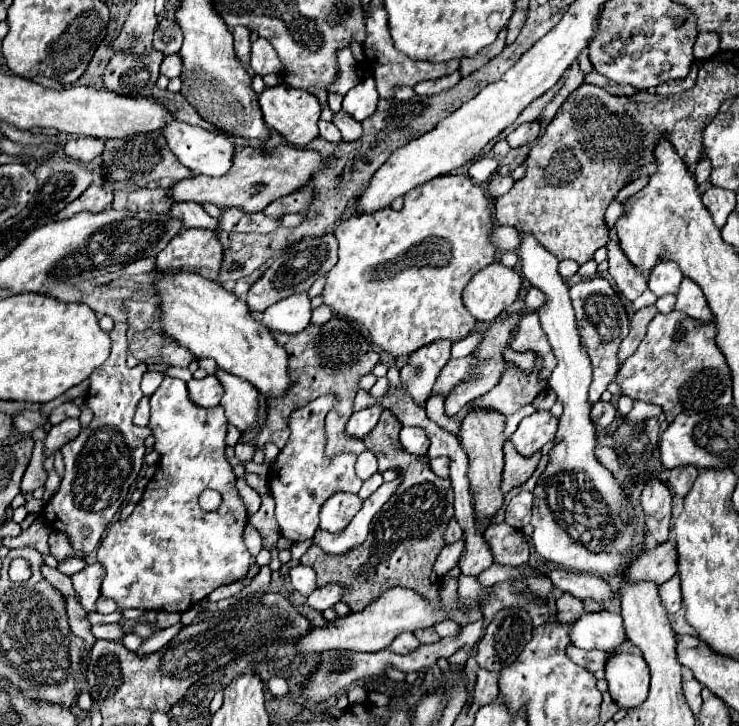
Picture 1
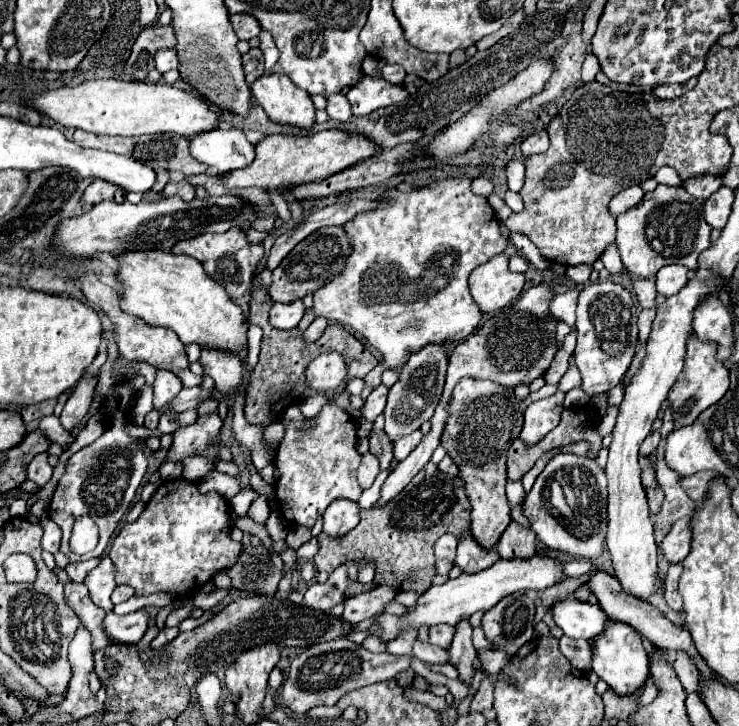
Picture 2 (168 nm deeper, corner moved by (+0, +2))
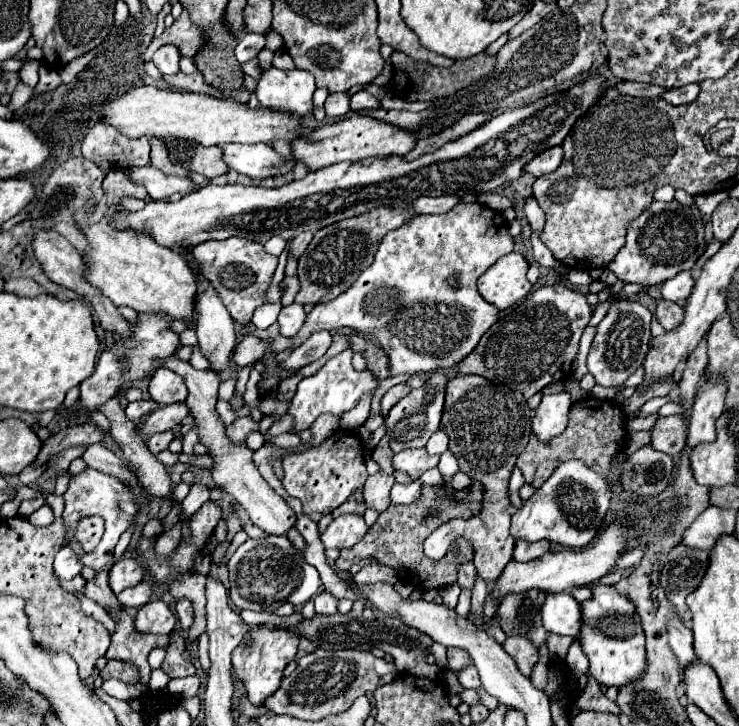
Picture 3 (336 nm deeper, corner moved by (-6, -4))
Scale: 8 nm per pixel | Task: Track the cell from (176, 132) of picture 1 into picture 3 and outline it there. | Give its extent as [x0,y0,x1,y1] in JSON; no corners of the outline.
[222,144,292,178]

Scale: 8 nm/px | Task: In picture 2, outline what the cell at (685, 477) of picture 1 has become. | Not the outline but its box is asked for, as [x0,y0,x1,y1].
[682,472,720,504]

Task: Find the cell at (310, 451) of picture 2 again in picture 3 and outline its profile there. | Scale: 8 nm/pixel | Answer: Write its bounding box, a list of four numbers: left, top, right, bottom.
[284,430,368,522]

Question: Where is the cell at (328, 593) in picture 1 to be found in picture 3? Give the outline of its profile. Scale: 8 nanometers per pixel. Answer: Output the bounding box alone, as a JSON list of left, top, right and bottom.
[314,592,338,614]

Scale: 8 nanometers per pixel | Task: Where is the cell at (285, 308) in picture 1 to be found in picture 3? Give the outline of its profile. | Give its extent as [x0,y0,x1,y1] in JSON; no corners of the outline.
[278,304,306,338]

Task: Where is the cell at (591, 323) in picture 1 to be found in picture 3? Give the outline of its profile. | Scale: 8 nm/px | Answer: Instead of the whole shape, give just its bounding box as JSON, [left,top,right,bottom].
[588,300,652,386]

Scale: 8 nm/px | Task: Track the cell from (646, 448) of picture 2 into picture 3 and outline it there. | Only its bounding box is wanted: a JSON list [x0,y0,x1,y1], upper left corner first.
[652,414,686,456]

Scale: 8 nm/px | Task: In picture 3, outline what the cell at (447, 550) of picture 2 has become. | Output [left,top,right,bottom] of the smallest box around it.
[458,562,476,588]

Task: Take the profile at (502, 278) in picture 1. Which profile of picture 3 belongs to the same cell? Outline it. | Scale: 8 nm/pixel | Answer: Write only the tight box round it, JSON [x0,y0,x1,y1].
[478,252,532,310]

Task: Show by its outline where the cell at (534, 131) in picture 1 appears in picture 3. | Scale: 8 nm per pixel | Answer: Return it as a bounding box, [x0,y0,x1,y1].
[524,146,562,176]

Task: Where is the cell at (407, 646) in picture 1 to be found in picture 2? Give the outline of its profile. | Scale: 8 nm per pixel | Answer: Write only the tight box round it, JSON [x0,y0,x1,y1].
[414,640,450,664]

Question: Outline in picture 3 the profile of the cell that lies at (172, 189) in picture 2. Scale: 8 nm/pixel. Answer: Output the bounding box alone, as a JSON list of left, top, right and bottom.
[150,138,190,178]

